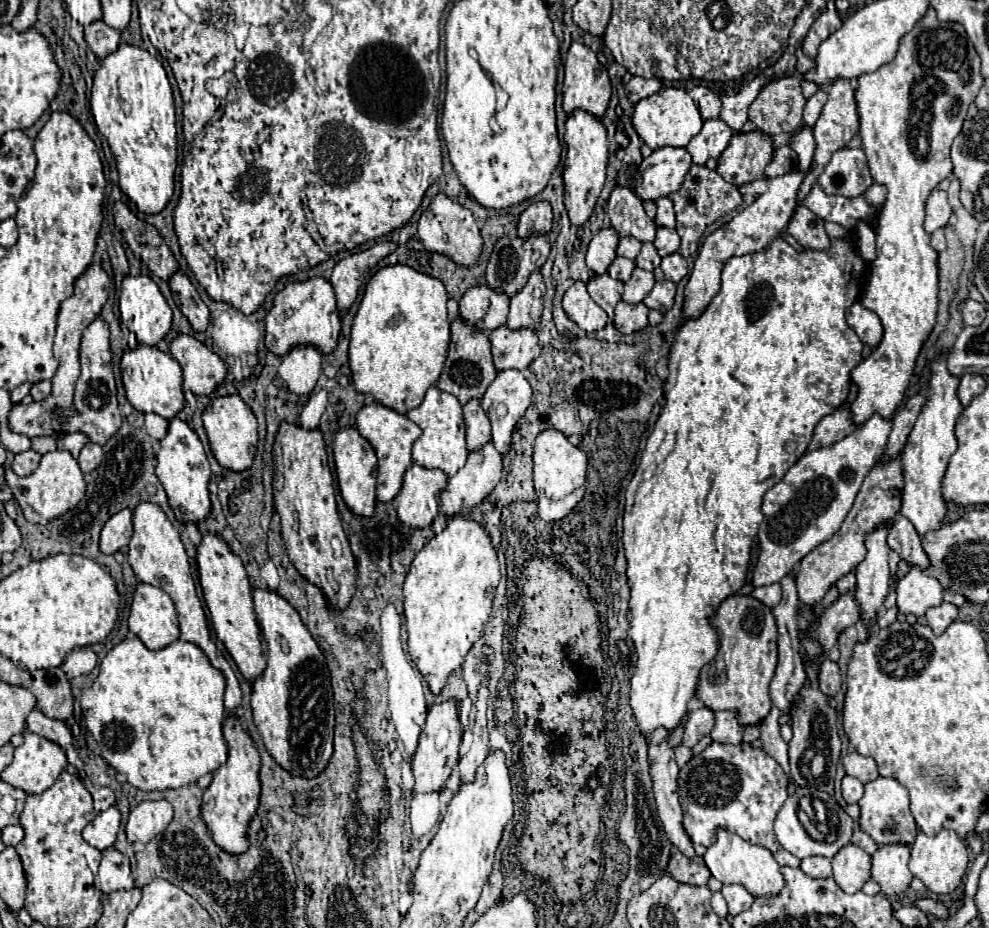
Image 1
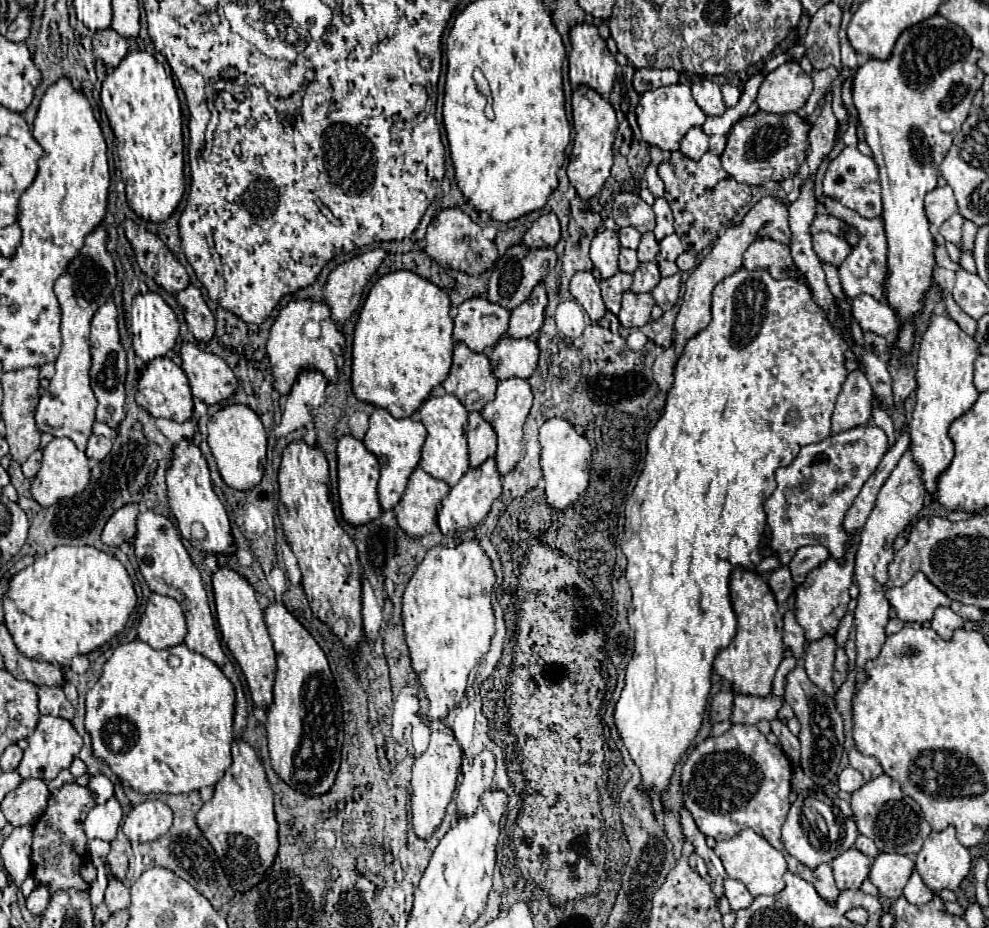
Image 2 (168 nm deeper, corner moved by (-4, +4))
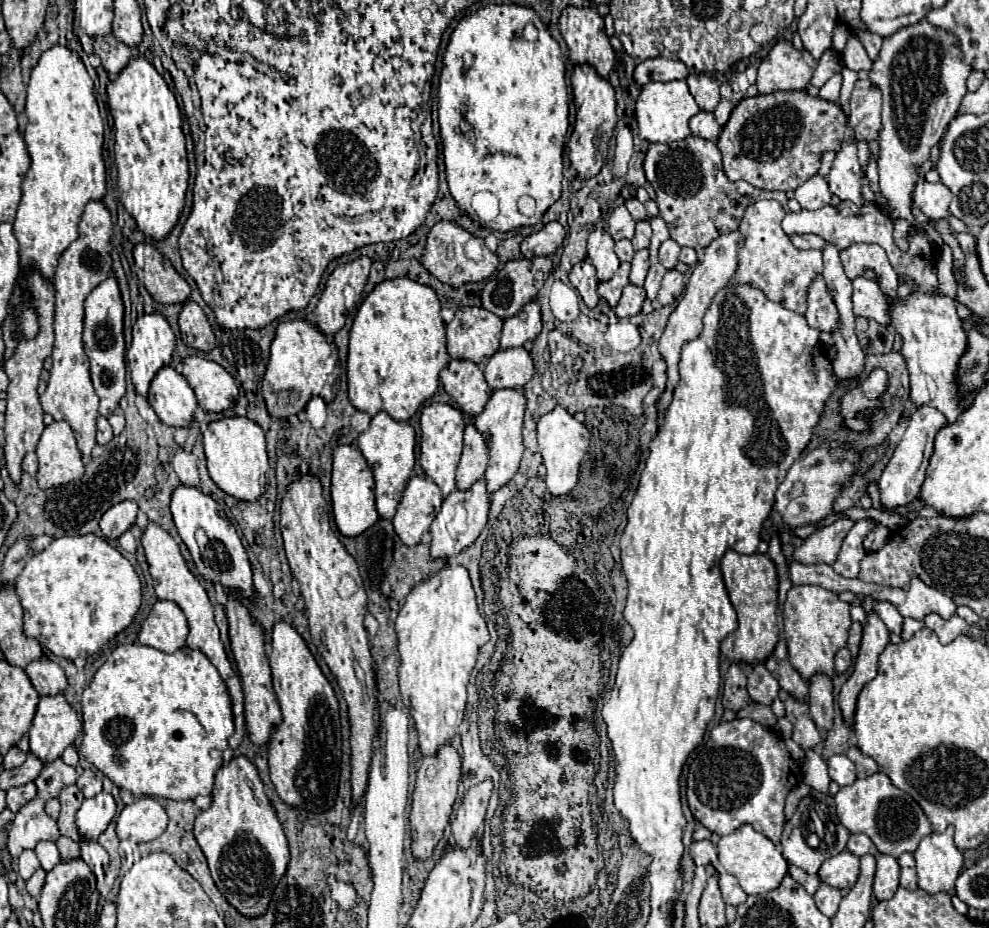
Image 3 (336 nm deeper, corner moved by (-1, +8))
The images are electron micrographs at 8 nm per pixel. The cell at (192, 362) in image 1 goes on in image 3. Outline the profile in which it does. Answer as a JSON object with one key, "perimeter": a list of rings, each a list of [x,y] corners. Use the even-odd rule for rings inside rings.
{"perimeter":[[[188,356],[182,374],[192,386],[198,406],[204,412],[224,412],[236,404],[238,386],[220,364],[202,356]]]}

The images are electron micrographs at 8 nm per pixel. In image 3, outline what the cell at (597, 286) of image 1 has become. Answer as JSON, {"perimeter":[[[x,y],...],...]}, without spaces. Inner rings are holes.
{"perimeter":[[[624,262],[624,264],[620,264],[618,272],[608,282],[598,284],[598,294],[602,298],[606,298],[612,308],[618,304],[618,300],[622,296],[622,288],[628,286],[628,274],[630,274],[630,264]]]}

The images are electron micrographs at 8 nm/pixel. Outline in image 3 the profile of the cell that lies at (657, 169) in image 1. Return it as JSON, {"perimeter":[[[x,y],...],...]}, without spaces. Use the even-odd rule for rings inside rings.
{"perimeter":[[[700,110],[700,114],[696,114],[690,120],[690,128],[692,128],[694,136],[702,136],[706,140],[716,140],[722,130],[722,126],[716,122],[714,114],[706,112],[706,110]]]}

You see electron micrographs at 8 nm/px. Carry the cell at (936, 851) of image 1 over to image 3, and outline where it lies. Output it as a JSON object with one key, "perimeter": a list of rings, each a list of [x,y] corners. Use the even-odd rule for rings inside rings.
{"perimeter":[[[946,828],[942,834],[932,832],[922,838],[918,850],[914,852],[918,886],[928,894],[950,892],[962,870],[964,856],[956,848],[952,836],[954,828]]]}

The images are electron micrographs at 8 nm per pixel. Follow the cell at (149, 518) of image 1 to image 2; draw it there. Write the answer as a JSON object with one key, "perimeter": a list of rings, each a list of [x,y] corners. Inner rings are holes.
{"perimeter":[[[149,508],[141,510],[139,516],[137,516],[137,536],[135,536],[133,546],[135,546],[135,558],[137,558],[137,564],[139,564],[139,570],[145,578],[145,582],[147,582],[147,586],[151,588],[151,592],[171,596],[181,604],[181,608],[185,612],[185,618],[187,618],[185,644],[193,652],[203,654],[205,658],[215,662],[223,670],[223,674],[233,682],[235,694],[237,694],[233,728],[235,728],[235,732],[243,732],[245,720],[247,720],[247,700],[245,700],[245,694],[243,694],[243,688],[241,688],[241,680],[239,680],[231,660],[225,656],[225,652],[221,648],[221,642],[219,642],[217,630],[215,630],[215,622],[213,622],[213,616],[211,616],[211,610],[209,610],[207,594],[205,594],[205,588],[203,588],[203,582],[201,582],[201,574],[195,568],[195,564],[191,562],[189,552],[183,546],[177,528],[173,526],[173,522],[167,516],[159,514],[155,510],[149,510]]]}

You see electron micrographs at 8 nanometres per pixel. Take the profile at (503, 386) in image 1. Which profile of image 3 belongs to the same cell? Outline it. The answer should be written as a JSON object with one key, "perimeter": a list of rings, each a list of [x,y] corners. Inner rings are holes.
{"perimeter":[[[518,388],[496,390],[496,392],[492,392],[484,412],[474,418],[474,426],[484,436],[488,450],[490,450],[488,468],[486,468],[486,476],[484,476],[488,494],[492,494],[498,488],[502,488],[504,484],[508,484],[514,478],[514,474],[518,472],[518,464],[520,464],[520,458],[524,452],[524,446],[522,446],[524,408],[526,408],[526,398],[524,398],[522,390],[518,390]]]}

